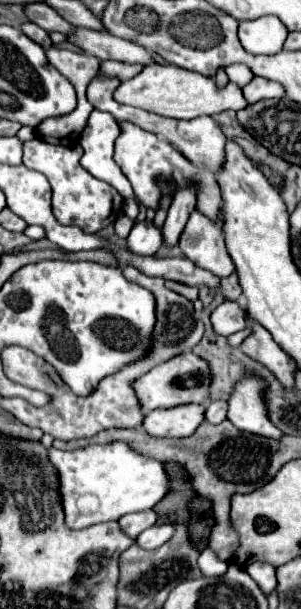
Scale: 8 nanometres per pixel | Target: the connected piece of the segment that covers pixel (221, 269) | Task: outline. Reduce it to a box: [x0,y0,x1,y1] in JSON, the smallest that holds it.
[178,211,236,279]

